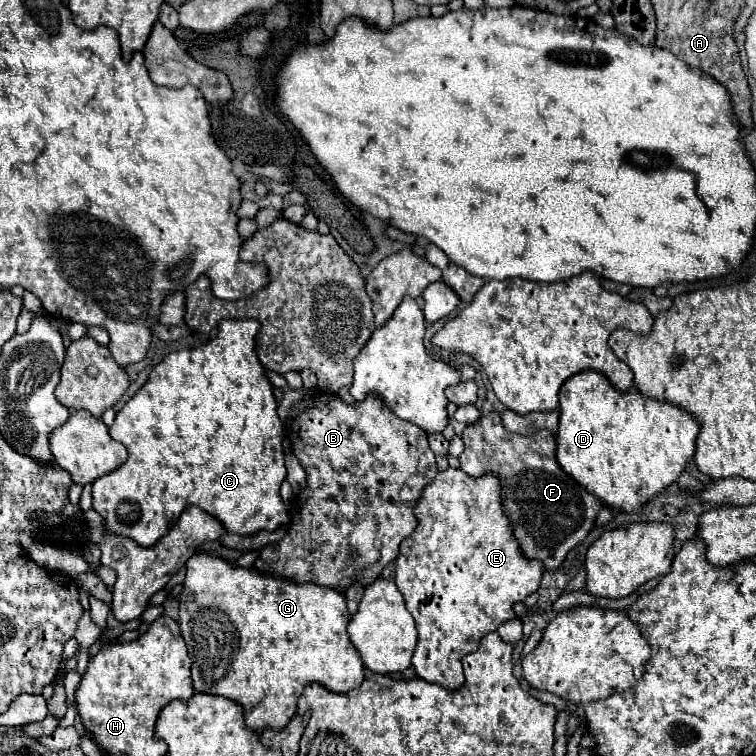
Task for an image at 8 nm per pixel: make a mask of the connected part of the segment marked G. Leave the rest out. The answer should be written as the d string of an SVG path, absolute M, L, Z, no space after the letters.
M205 551L195 553L187 561L185 575L203 575L203 581L201 577L189 577L189 581L183 583L179 597L179 627L193 661L193 687L197 693L213 693L237 701L245 709L247 727L253 731L285 727L297 711L303 687L311 681L317 681L335 693L357 689L363 683L365 665L347 635L351 615L341 591L315 583L295 583L273 573L237 567Z

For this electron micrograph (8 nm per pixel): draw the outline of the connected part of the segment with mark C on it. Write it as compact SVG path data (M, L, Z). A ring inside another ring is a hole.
M225 319L225 321L221 321L217 339L213 339L211 343L207 343L203 347L197 347L197 349L175 351L175 353L167 355L151 371L151 375L149 375L147 383L141 387L141 391L137 391L125 403L125 407L117 413L113 425L109 427L109 433L115 441L119 441L127 447L129 457L127 457L125 465L121 465L117 471L113 471L113 473L109 473L109 475L105 475L105 477L101 477L93 483L93 509L105 517L109 531L113 531L117 535L131 537L133 541L137 541L143 547L151 547L159 537L163 537L169 531L169 527L173 527L179 513L187 505L201 507L209 515L217 517L229 533L237 533L237 535L253 535L257 531L275 531L277 527L289 523L289 509L287 509L287 505L283 503L283 499L279 495L279 487L281 487L281 483L287 475L282 443L283 422L277 415L277 401L275 401L275 395L273 395L273 385L267 379L265 367L257 357L257 335L259 335L259 331L261 331L261 325L255 319L245 319L245 321Z

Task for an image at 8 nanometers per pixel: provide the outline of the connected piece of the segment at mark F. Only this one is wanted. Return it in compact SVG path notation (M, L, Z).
M493 411L485 417L481 417L477 423L469 425L463 431L463 441L465 441L465 451L461 453L459 461L461 461L461 469L465 473L469 473L471 477L479 477L485 471L493 471L499 475L503 491L501 491L501 501L503 501L503 511L509 517L513 531L519 539L519 545L523 549L523 553L529 559L541 559L545 569L557 569L563 559L567 557L567 553L581 543L587 533L593 529L597 513L603 509L603 503L587 493L585 487L581 487L573 477L569 477L561 465L557 463L557 443L555 443L555 435L549 433L547 429L539 429L533 435L519 435L519 433L511 433L503 421L501 421L501 413Z

